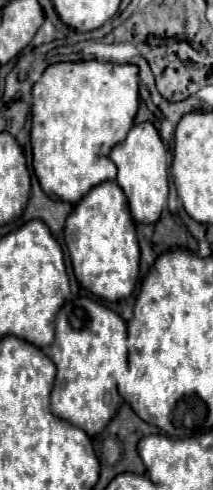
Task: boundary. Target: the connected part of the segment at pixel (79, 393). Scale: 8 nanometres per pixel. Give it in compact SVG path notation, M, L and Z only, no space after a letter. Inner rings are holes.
M79 297L65 301L55 319L55 341L47 349L57 367L55 387L51 393L51 411L81 427L87 435L97 435L115 415L121 397L115 385L115 371L127 367L127 325L105 305Z

